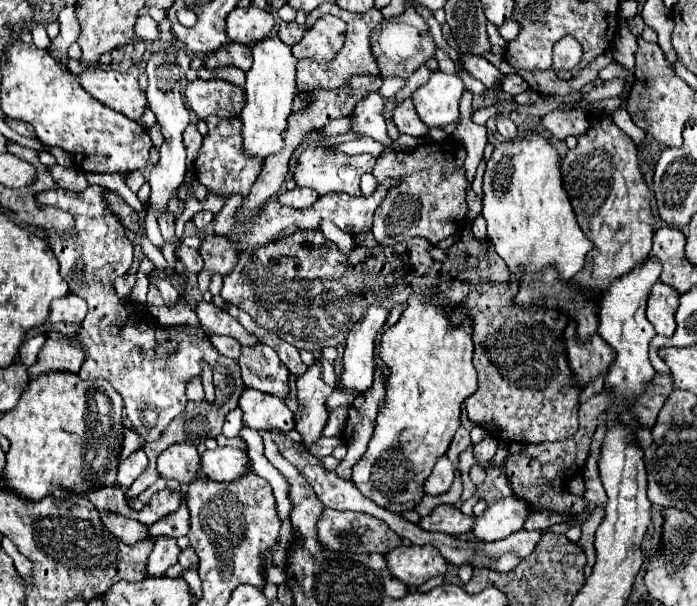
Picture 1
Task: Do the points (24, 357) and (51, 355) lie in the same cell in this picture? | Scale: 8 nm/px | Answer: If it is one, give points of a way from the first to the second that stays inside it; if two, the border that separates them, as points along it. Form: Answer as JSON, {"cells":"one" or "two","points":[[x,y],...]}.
{"cells":"two","points":[[28,368],[32,367],[37,362],[39,353],[42,351],[42,348],[46,343],[46,338]]}

